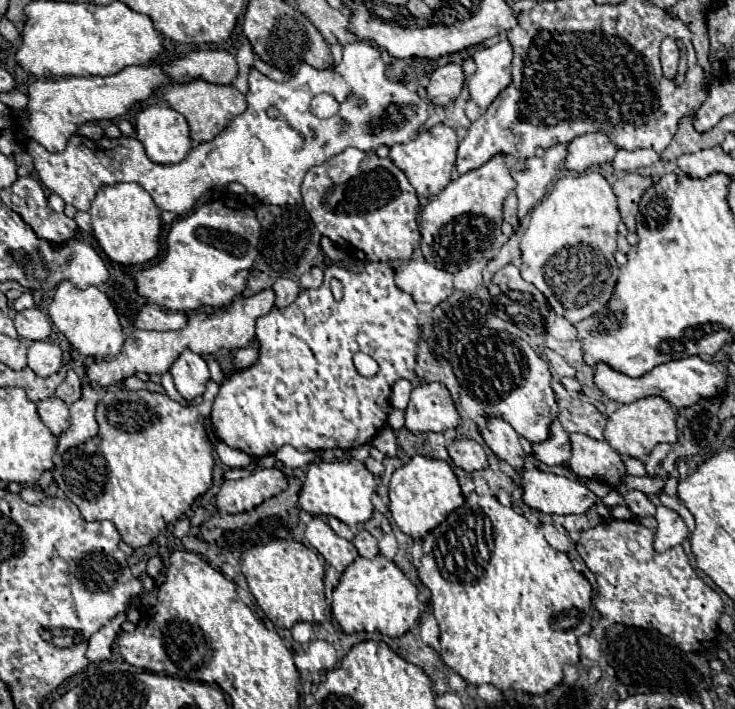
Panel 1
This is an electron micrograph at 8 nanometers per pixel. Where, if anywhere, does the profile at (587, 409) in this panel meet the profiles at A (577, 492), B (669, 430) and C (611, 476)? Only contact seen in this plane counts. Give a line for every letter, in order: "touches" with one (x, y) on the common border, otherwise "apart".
A: apart
B: touches (604, 428)
C: touches (587, 436)

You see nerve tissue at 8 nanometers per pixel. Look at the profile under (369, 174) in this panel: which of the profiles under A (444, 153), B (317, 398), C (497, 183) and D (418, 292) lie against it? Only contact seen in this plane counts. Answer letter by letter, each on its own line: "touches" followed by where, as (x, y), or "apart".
A: touches (406, 178)
B: touches (378, 261)
C: touches (418, 223)
D: touches (406, 260)

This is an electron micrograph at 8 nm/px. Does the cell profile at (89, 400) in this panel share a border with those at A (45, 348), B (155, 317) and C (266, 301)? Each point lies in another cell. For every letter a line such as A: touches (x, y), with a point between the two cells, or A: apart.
A: apart
B: apart
C: touches (93, 385)

